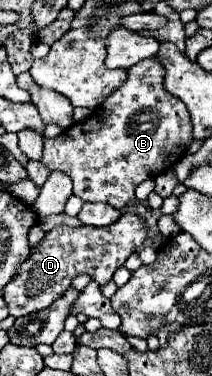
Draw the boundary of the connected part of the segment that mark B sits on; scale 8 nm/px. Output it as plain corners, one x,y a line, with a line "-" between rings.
157,55
127,69
127,81
117,91
113,91
89,119
79,123
83,133
77,133
75,123
67,127
59,137
45,139
41,163
51,171
59,169
67,173
73,181
73,193
83,201
101,201
109,203
115,209
123,209
125,205
135,201
135,187
149,177
161,175
161,171
171,171
171,167
185,155
189,143
193,141
189,111
181,103
181,99
165,91
163,75
165,67
161,65

